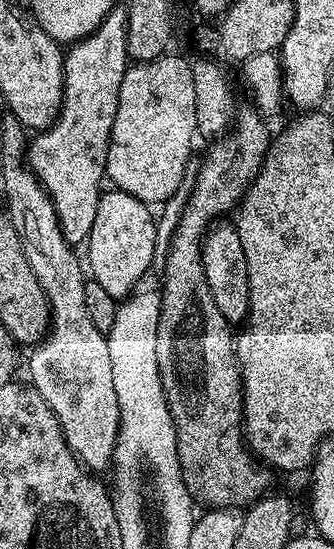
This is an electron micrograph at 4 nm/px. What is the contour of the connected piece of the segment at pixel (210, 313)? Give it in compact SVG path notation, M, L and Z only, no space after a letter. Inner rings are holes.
M238 109L228 133L210 145L214 146L210 148L205 163L196 171L196 182L170 244L163 271L165 283L159 286L161 311L155 336L155 360L159 364L163 396L175 424L181 475L185 478L185 486L190 494L198 499L205 498L209 494L209 469L213 466L213 495L208 503L213 508L248 507L258 498L266 497L271 490L269 485L273 482L274 471L254 457L245 440L241 417L241 370L237 366L235 334L223 312L219 312L215 305L215 296L211 296L211 288L207 284L207 276L201 263L201 248L211 224L224 219L221 218L224 214L232 215L238 209L249 183L261 170L265 153L271 145L271 133L269 134L264 121L266 119L256 109Z

